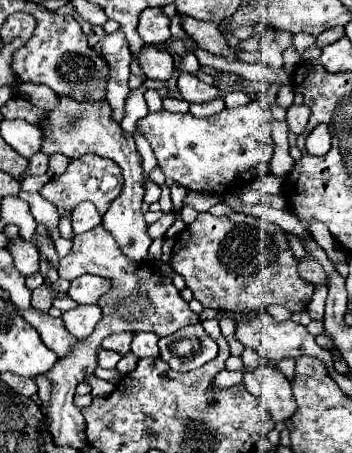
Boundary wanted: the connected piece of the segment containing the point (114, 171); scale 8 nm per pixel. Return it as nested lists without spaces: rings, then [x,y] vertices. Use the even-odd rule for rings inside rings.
[[[82,155],[78,159],[74,159],[66,173],[64,175],[58,175],[58,177],[52,177],[42,189],[40,189],[40,195],[54,203],[58,207],[58,213],[64,215],[68,211],[74,211],[74,207],[80,203],[80,201],[92,201],[98,209],[100,215],[104,215],[110,207],[110,203],[120,195],[122,191],[122,173],[120,173],[120,167],[104,157],[98,157],[98,155]]]

